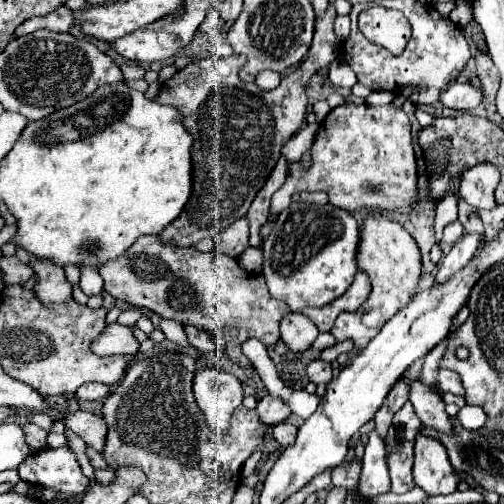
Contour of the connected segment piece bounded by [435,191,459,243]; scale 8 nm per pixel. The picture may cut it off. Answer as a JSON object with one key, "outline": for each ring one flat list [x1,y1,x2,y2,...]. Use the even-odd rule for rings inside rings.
{"outline":[[449,191,449,195,445,195,445,199,441,199,441,205,437,205,437,217,435,217,437,243,441,241,443,227,457,219,457,205,459,205,459,195,455,191]]}

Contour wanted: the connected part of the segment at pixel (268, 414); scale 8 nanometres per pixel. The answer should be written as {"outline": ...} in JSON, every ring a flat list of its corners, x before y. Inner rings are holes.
{"outline":[[267,395,257,403,257,413,259,413,259,419,263,421,263,425,269,429,277,423,283,423,291,411,281,399]]}

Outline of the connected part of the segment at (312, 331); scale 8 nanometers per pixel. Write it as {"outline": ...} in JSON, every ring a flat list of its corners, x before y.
{"outline":[[289,313,281,321,281,339,293,351,305,351,307,347,311,347,317,335,319,335,317,325,309,317,303,317,301,313]]}

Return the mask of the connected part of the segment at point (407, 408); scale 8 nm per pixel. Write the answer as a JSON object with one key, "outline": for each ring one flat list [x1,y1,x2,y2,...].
{"outline":[[407,401,393,417,391,429,385,437,385,457,389,465,391,475,391,491,393,493,407,493,415,487,413,483,413,445,415,445,415,433,419,431,421,421,413,409,413,405]]}

